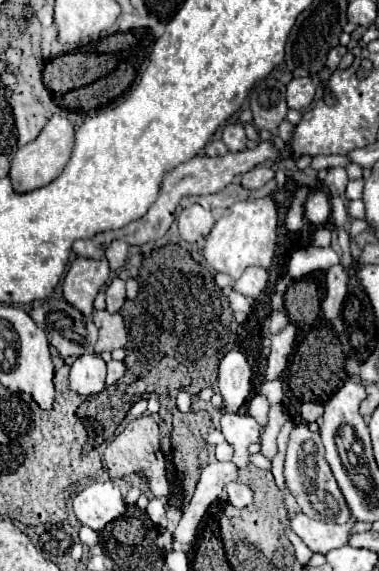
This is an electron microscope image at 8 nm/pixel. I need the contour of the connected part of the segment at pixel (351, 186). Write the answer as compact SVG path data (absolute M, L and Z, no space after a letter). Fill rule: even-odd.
M359 179L359 181L349 181L349 183L347 183L347 189L345 189L345 197L347 197L349 201L361 199L361 191L363 191L363 179Z

